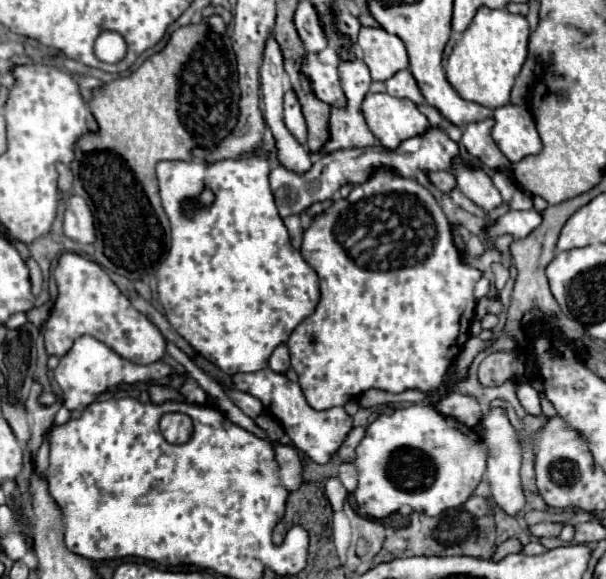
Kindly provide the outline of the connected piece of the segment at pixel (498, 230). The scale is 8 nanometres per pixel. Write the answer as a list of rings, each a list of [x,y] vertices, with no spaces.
[[[535,208],[533,210],[527,210],[527,212],[509,210],[505,216],[497,218],[497,222],[483,226],[485,244],[487,246],[493,246],[493,242],[499,236],[503,236],[503,234],[511,234],[513,238],[525,238],[539,224],[541,224],[541,214]]]

